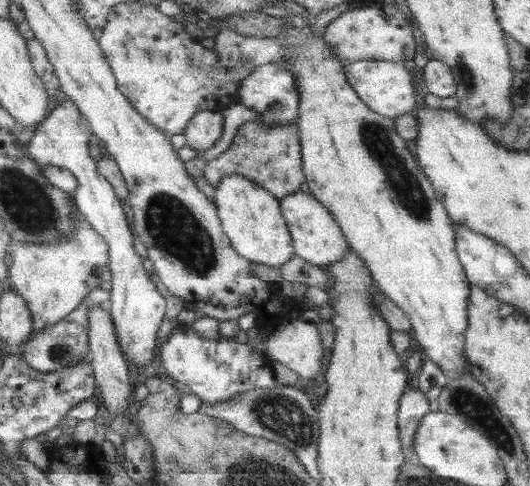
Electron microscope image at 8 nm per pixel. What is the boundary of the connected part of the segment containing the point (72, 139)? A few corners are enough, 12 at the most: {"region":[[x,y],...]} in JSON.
{"region":[[75,101],[28,143],[76,174],[79,211],[111,245],[111,309],[130,370],[150,365],[168,313]]}

